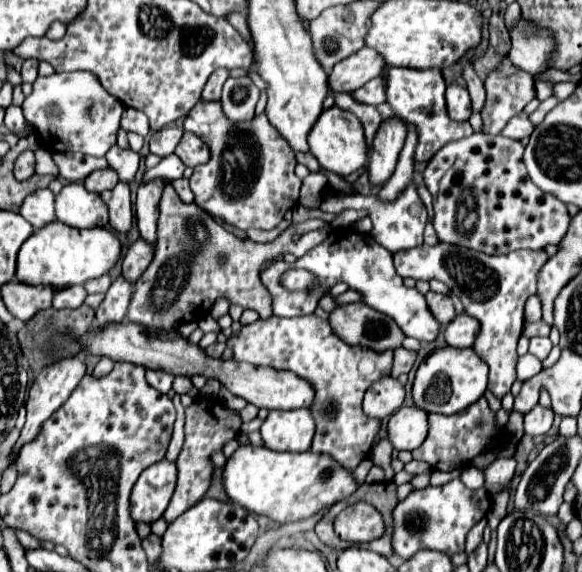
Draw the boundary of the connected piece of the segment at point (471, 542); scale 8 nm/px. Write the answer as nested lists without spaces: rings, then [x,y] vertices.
[[[481,520],[481,522],[467,534],[467,548],[465,548],[467,554],[471,554],[471,552],[479,546],[479,542],[483,540],[483,530],[485,530],[485,526],[487,526],[487,522]]]

